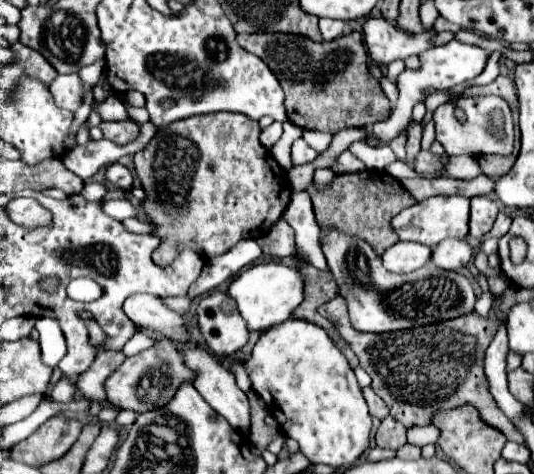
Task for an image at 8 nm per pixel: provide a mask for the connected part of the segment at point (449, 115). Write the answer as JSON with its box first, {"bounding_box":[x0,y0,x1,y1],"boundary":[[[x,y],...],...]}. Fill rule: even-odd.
{"bounding_box":[433,95,513,157],"boundary":[[[485,95],[485,97],[461,97],[459,101],[449,101],[445,105],[439,105],[433,113],[435,117],[435,129],[437,129],[437,141],[441,141],[443,149],[447,155],[471,155],[471,157],[477,157],[477,155],[489,155],[495,147],[495,143],[501,143],[501,141],[495,141],[487,135],[485,127],[487,127],[487,117],[489,117],[489,109],[501,109],[503,115],[505,115],[505,131],[507,131],[507,139],[505,141],[513,141],[513,119],[511,119],[511,109],[509,105],[501,99],[501,97],[493,97],[493,95]],[[455,107],[461,107],[469,117],[465,123],[459,123],[455,119],[455,113],[453,109]]]}

